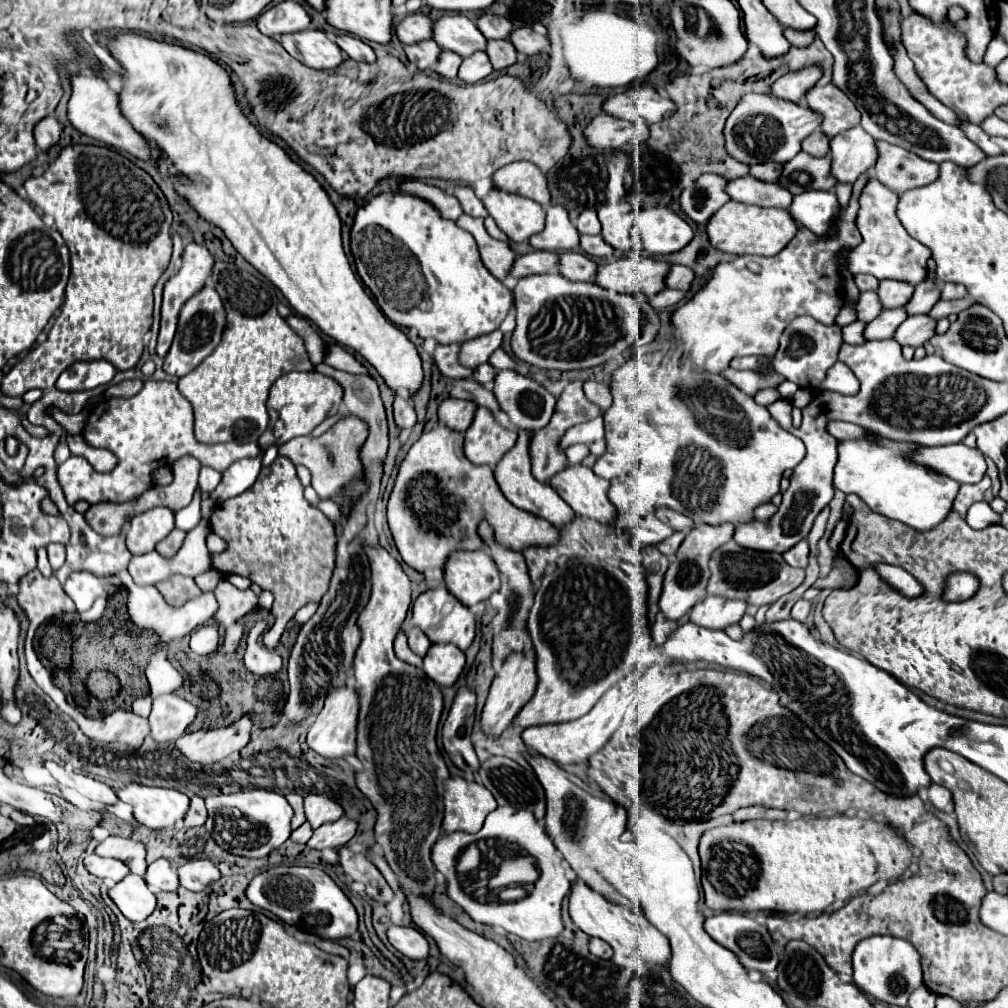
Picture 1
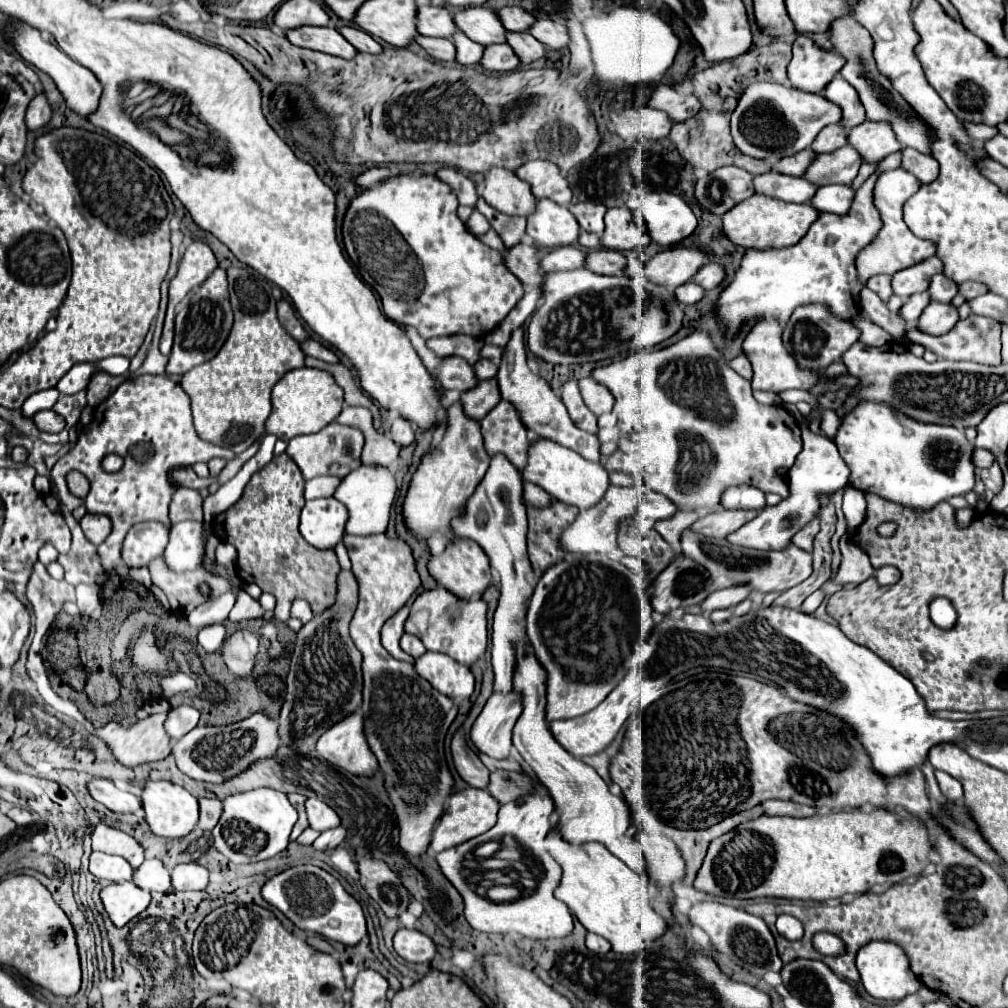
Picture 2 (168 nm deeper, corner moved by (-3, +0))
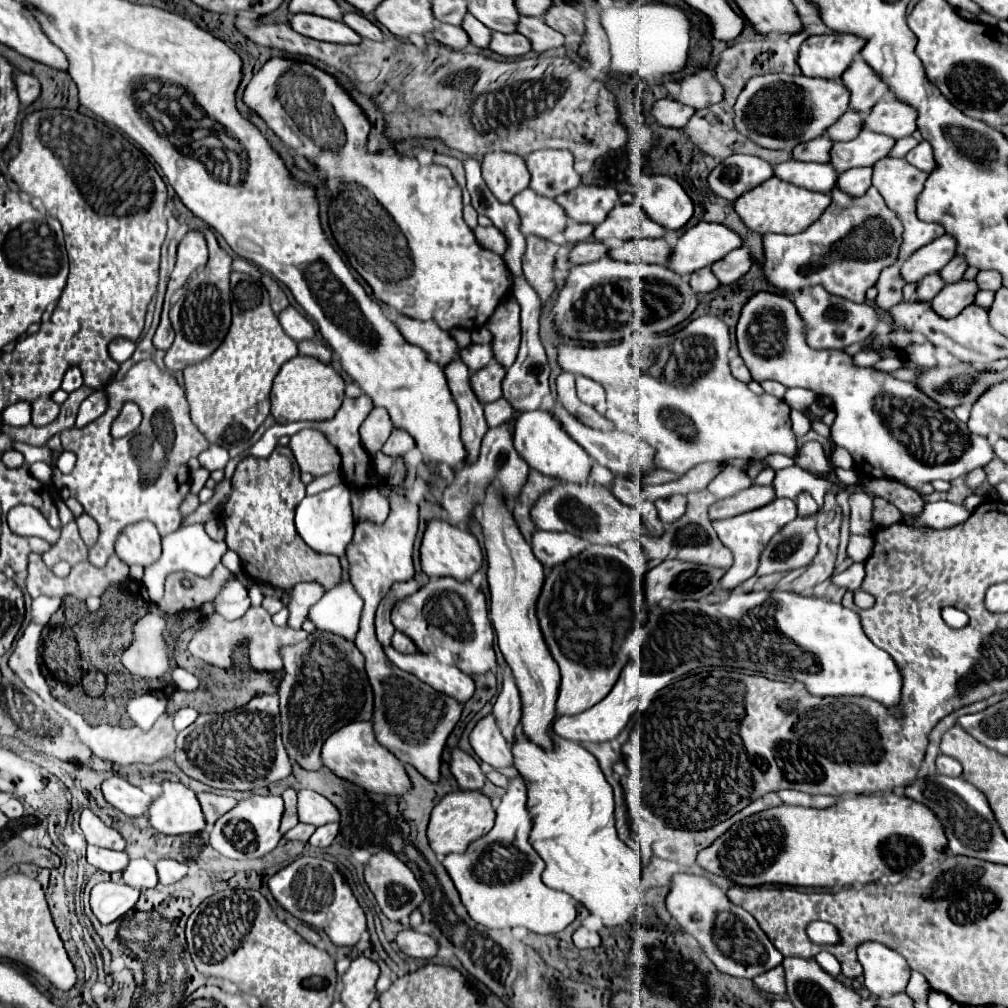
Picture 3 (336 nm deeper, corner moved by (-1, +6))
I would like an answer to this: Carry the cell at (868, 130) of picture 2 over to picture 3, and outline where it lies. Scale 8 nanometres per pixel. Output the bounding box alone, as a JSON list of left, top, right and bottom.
[863,98,915,140]

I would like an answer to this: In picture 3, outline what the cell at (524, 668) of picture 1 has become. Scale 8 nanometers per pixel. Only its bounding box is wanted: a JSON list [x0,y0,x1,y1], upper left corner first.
[469,714,513,768]

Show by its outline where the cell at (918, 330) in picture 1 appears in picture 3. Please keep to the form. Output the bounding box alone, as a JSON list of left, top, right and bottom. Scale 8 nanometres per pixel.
[931,280,977,318]

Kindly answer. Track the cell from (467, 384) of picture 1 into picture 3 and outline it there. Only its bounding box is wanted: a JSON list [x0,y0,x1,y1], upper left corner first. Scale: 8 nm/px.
[399,316,459,368]

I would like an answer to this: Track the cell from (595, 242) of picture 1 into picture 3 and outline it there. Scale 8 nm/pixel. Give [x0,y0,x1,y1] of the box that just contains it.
[563,222,593,244]

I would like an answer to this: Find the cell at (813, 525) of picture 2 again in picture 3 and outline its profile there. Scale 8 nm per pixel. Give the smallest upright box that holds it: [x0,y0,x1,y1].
[797,494,819,518]

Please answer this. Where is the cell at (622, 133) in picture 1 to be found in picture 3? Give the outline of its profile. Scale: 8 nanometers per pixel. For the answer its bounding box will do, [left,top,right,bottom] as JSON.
[651,98,693,128]

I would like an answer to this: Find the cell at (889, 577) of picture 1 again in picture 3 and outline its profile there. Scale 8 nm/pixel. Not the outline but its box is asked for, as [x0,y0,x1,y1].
[941,606,969,628]

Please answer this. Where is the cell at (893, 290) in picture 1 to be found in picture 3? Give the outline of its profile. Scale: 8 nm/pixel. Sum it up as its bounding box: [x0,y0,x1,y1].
[901,234,955,284]

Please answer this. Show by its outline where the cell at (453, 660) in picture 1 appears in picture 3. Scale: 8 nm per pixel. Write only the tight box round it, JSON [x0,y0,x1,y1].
[385,648,475,704]

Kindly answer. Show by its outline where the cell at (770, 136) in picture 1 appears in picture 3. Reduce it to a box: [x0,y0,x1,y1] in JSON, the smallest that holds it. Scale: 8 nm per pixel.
[735,74,849,152]

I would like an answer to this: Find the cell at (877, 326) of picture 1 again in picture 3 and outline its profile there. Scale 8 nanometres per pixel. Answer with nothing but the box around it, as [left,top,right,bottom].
[917,274,943,302]

